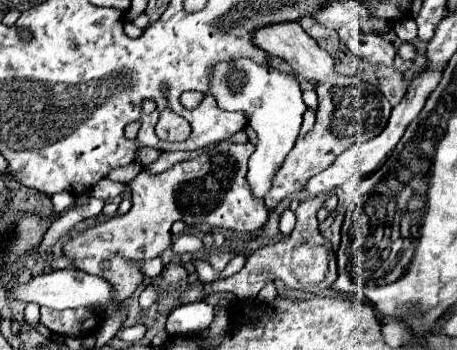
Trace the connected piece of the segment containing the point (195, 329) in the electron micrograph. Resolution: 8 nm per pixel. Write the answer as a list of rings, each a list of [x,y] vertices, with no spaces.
[[[191,303],[181,305],[169,311],[167,315],[167,333],[199,333],[205,331],[213,321],[213,307],[209,303]]]

